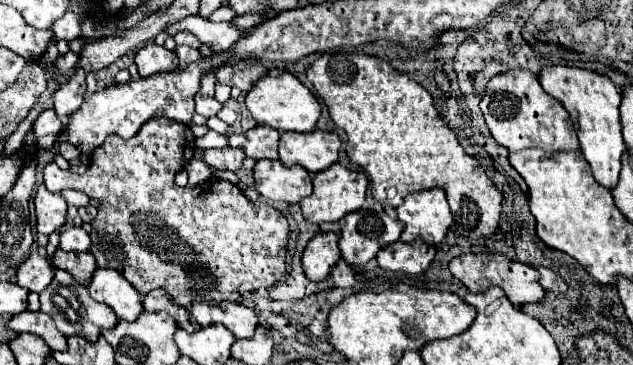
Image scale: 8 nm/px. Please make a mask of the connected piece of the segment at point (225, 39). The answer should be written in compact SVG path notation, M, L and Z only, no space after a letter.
M188 16L188 18L184 18L182 22L170 24L170 26L166 28L166 32L168 32L170 36L174 36L174 34L180 32L180 30L188 30L188 32L196 34L204 44L214 46L214 52L222 52L222 50L230 48L230 46L242 36L242 34L240 34L234 26L230 26L228 22L216 24L216 22L210 22L210 20L202 18L202 16Z

